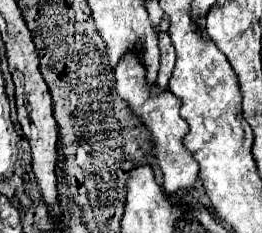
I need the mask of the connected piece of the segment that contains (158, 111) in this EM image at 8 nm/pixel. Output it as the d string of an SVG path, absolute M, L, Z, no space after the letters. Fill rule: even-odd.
M133 52L123 56L121 62L115 68L115 90L127 102L133 116L139 122L143 122L143 126L151 134L151 142L153 142L151 152L157 158L159 168L163 172L163 188L165 188L167 196L179 198L177 196L179 192L191 190L195 186L195 182L197 182L197 164L195 164L193 156L183 146L183 138L185 138L189 126L179 116L181 102L171 92L163 92L157 86L147 88L147 84L145 84L145 68L141 66L139 58Z

